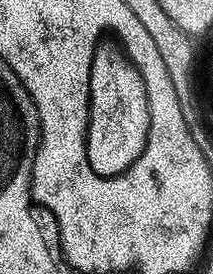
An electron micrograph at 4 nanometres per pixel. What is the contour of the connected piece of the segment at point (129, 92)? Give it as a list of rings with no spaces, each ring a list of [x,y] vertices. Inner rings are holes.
[[[97,45],[90,68],[89,124],[85,138],[89,165],[95,172],[112,174],[120,166],[128,166],[144,142],[144,126],[148,126],[148,114],[144,114],[144,90],[140,90],[140,76],[132,61],[124,55],[119,45]]]

